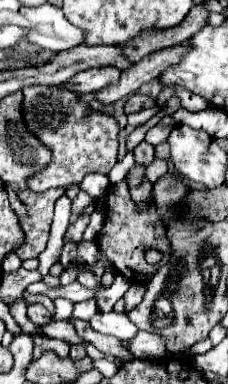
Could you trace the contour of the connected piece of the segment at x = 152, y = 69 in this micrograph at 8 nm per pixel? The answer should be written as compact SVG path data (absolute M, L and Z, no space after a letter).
M175 45L175 47L155 51L153 55L147 55L139 63L121 71L121 77L117 83L103 87L103 91L97 91L95 99L103 105L109 105L109 103L115 103L115 101L135 93L141 85L149 83L151 79L157 79L169 65L175 65L185 51L187 51L187 47Z

